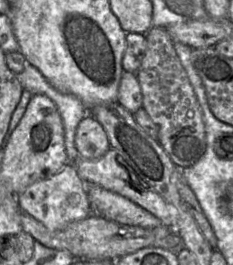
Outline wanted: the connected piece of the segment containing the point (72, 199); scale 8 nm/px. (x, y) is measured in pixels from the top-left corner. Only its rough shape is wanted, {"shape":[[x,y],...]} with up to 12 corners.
{"shape":[[73,163],[16,195],[49,230],[91,214]]}

